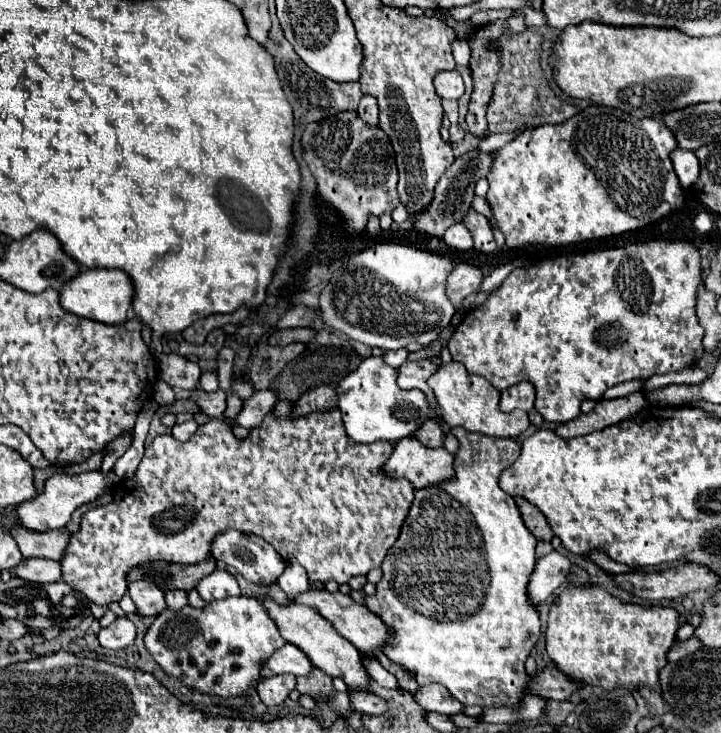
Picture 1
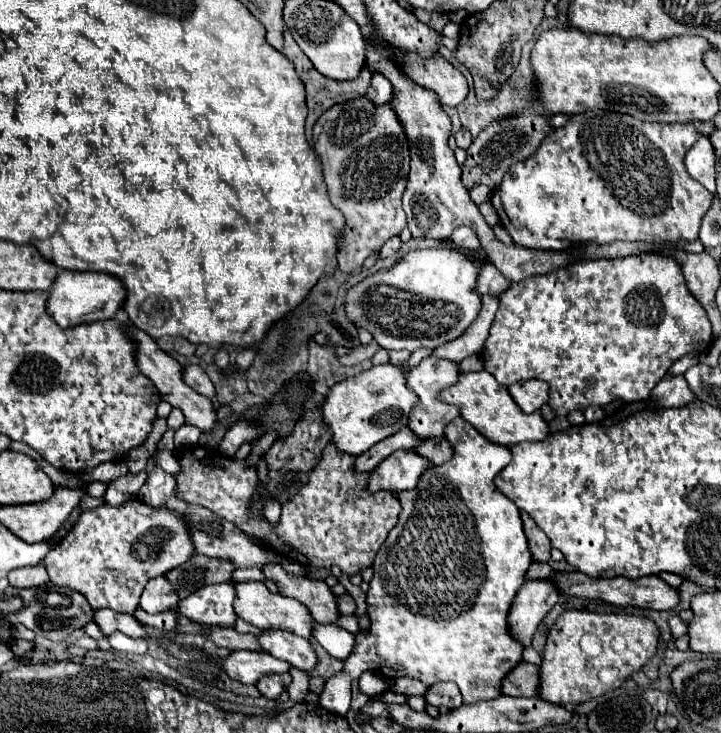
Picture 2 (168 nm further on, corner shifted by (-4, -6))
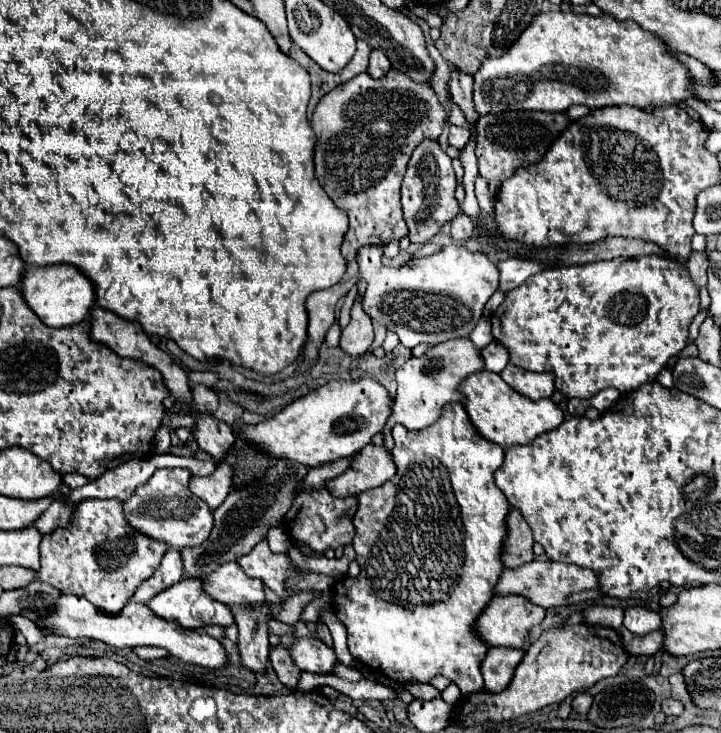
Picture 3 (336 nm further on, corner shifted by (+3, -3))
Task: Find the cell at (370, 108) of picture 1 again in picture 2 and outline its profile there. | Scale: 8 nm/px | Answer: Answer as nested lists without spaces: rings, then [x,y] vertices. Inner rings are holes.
[[[375,72],[373,78],[371,78],[371,84],[369,84],[367,96],[369,96],[369,100],[373,100],[373,104],[389,102],[391,96],[393,96],[393,86],[391,86],[391,82],[389,82],[383,74]]]

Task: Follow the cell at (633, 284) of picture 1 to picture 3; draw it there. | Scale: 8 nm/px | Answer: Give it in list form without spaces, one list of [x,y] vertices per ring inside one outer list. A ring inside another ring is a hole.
[[[644,255],[636,259],[626,259],[626,261],[596,261],[596,265],[570,265],[570,267],[560,267],[560,269],[544,269],[544,273],[536,273],[536,277],[530,277],[524,281],[524,285],[512,289],[506,293],[506,299],[498,307],[498,317],[500,317],[500,331],[496,329],[494,337],[508,349],[508,359],[512,365],[524,369],[524,371],[536,371],[536,373],[552,373],[554,375],[554,387],[564,395],[564,397],[578,397],[578,399],[590,399],[598,391],[614,387],[620,393],[630,393],[632,389],[638,389],[644,385],[644,381],[654,381],[656,375],[666,367],[668,359],[678,355],[686,347],[688,339],[688,327],[692,319],[700,311],[700,297],[698,297],[698,287],[692,283],[688,271],[682,265],[676,265],[672,259],[656,257],[656,255]]]

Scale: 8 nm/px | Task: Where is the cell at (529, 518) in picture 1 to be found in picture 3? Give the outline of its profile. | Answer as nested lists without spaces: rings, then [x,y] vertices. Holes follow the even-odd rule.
[[[510,509],[506,523],[508,523],[508,537],[504,541],[502,561],[504,561],[504,567],[516,569],[534,559],[534,551],[532,551],[534,539],[528,523],[524,521],[518,509]]]

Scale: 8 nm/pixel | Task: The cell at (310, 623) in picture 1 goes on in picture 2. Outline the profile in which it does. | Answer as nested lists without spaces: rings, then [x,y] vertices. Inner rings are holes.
[[[235,582],[235,614],[239,618],[243,618],[245,622],[259,626],[259,628],[277,628],[277,630],[289,630],[295,632],[297,636],[303,638],[311,638],[311,624],[313,618],[307,616],[307,608],[303,608],[303,604],[299,604],[297,600],[291,598],[283,598],[281,594],[273,594],[263,582]]]

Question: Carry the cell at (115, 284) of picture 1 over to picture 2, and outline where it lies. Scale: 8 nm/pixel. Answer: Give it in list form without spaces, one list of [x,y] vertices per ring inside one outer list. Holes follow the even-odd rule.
[[[61,270],[51,286],[51,292],[45,304],[47,304],[49,316],[61,328],[71,328],[77,324],[113,318],[115,312],[123,306],[123,296],[125,296],[125,288],[123,284],[119,284],[119,280],[115,280],[115,276],[105,276],[99,272]]]

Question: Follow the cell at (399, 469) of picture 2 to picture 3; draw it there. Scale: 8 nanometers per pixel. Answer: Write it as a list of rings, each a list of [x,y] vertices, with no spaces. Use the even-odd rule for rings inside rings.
[[[366,445],[352,461],[350,469],[328,483],[328,489],[336,497],[358,495],[366,489],[384,485],[396,475],[396,463],[384,445]]]

